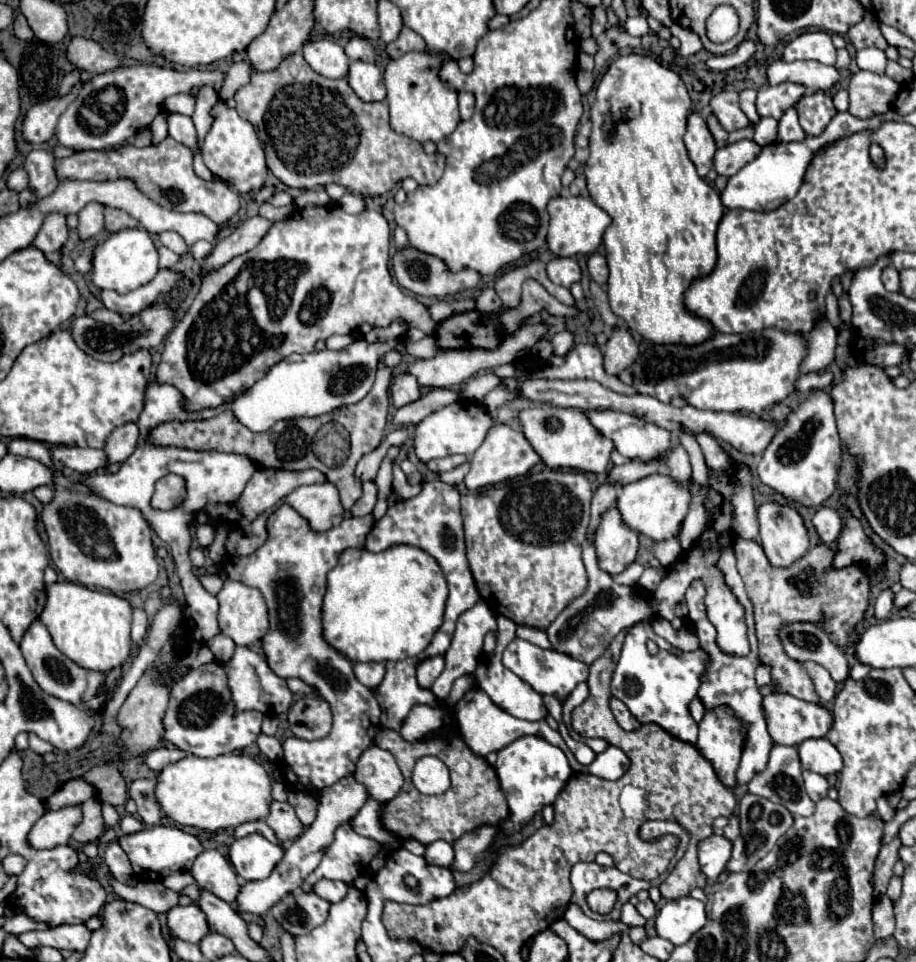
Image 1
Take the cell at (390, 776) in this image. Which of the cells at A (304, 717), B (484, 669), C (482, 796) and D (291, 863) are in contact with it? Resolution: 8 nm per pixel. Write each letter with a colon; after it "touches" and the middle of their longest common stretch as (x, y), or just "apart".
A: apart
B: apart
C: touches (397, 765)
D: touches (362, 784)

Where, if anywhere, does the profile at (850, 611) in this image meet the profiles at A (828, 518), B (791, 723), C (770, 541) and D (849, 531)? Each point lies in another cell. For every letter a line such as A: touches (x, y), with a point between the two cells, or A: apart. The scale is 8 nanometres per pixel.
A: touches (827, 544)
B: touches (795, 697)
C: touches (776, 565)
D: touches (846, 565)

